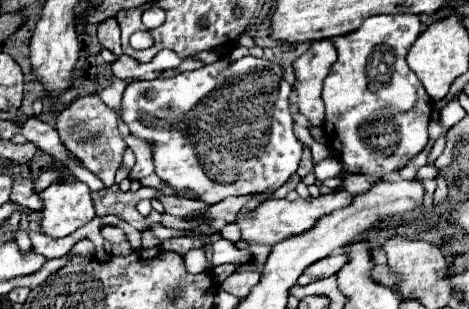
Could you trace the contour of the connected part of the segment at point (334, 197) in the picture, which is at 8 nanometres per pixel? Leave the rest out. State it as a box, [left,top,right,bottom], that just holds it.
[235,189,351,245]

